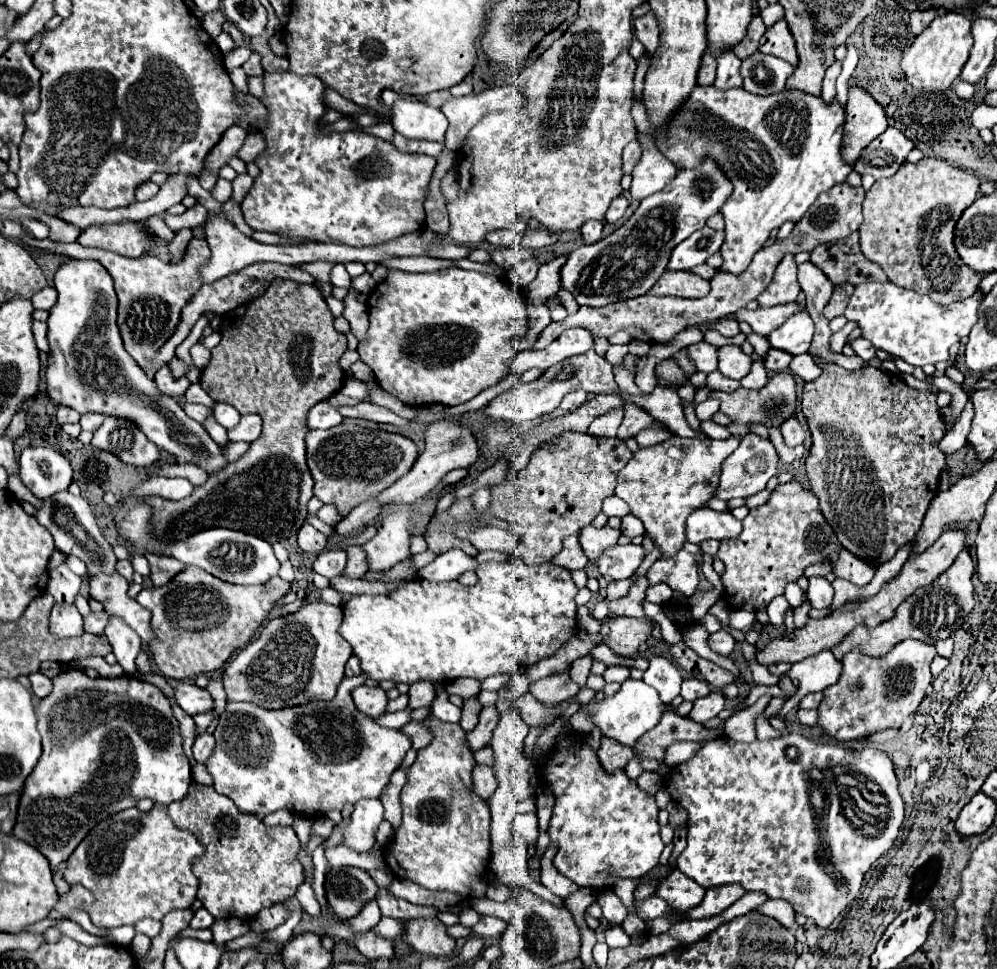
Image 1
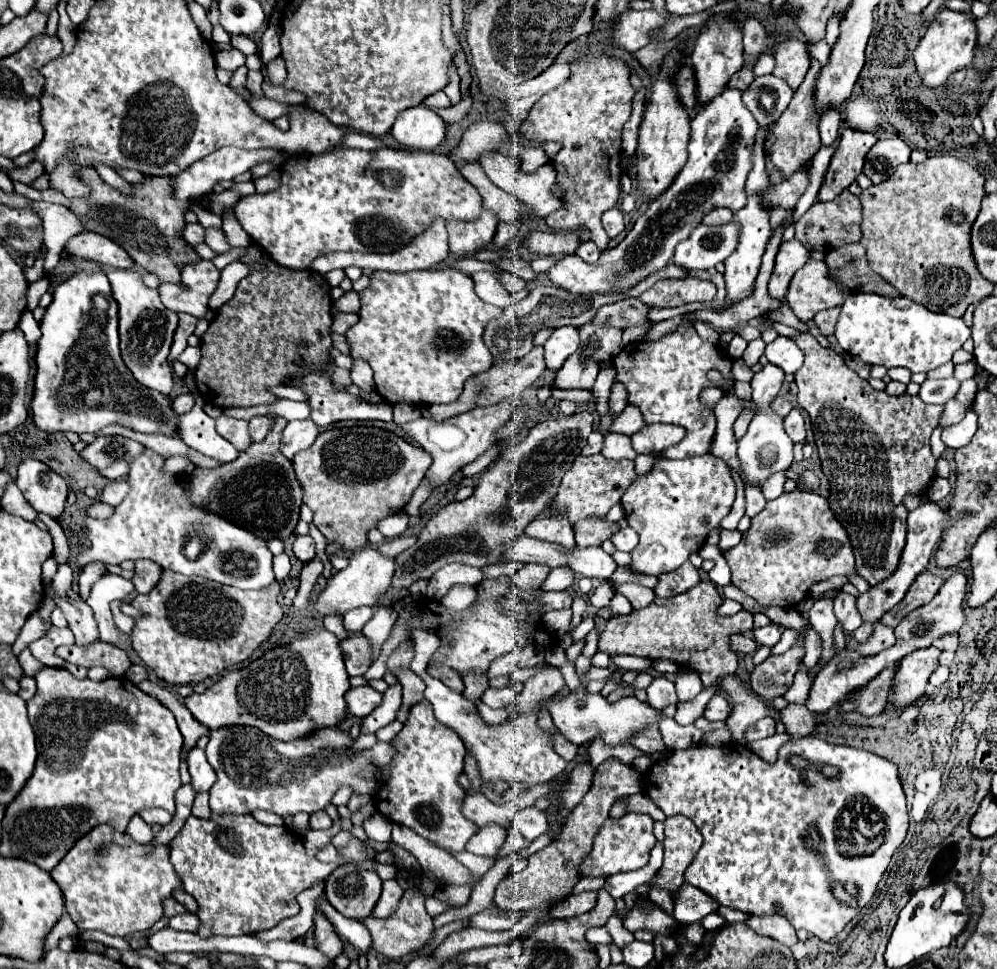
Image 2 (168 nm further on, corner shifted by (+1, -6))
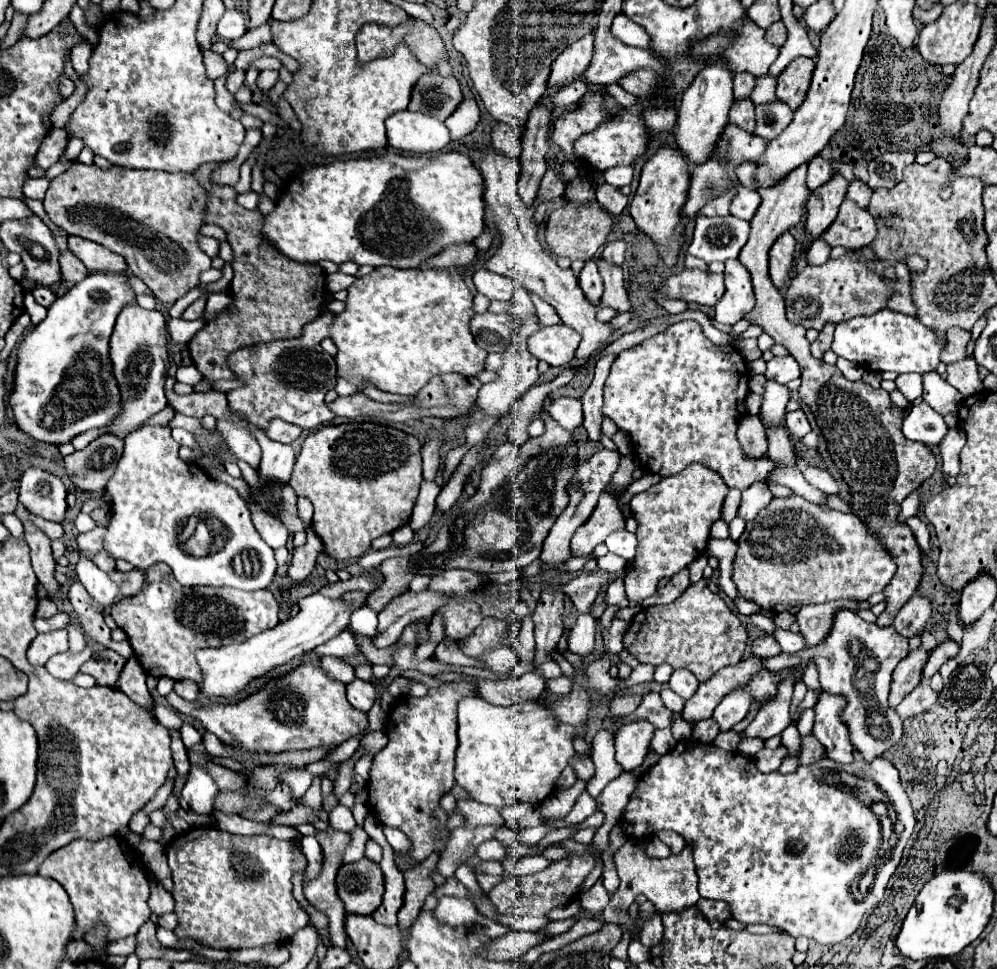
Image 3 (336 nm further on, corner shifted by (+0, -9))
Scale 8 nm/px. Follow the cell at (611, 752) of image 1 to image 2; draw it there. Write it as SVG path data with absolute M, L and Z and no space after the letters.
M617 759L605 761L597 769L597 773L593 777L593 785L587 791L587 795L567 817L557 839L551 845L547 845L545 849L533 853L527 859L529 863L521 873L513 873L497 885L495 903L503 909L525 911L525 909L535 909L537 905L543 905L543 903L557 903L557 901L563 901L565 897L569 897L575 883L581 879L579 865L589 855L593 839L595 839L599 827L605 823L611 805L615 803L617 797L627 797L627 795L633 795L639 791L643 791L639 771L635 771L631 765L619 763Z

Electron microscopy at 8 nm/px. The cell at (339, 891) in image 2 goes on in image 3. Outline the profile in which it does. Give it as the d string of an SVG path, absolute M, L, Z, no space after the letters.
M362 858L358 862L340 866L336 886L348 914L370 916L380 906L384 894L384 876L376 862Z

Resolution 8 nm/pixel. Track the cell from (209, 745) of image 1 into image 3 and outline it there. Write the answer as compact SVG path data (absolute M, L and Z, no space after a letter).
M196 764L190 766L186 784L182 788L182 798L188 802L188 806L200 814L212 814L216 792L218 792L218 786L212 780L212 776L208 776L204 768L196 768Z

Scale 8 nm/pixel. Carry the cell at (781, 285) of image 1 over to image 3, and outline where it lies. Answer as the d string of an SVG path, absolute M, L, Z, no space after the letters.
M786 232L770 248L770 278L776 288L782 290L788 286L796 266L796 258L798 258L796 240L790 232Z

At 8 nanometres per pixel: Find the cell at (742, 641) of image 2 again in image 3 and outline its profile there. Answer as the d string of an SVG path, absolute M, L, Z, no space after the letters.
M764 636L764 638L758 638L750 644L750 652L756 656L762 656L762 658L770 658L770 656L780 654L780 648L772 636Z

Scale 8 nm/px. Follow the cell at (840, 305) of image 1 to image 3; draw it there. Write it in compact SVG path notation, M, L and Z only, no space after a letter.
M824 324L824 328L820 330L820 336L812 342L812 356L814 358L822 358L822 354L830 348L832 334L834 334L834 324Z

